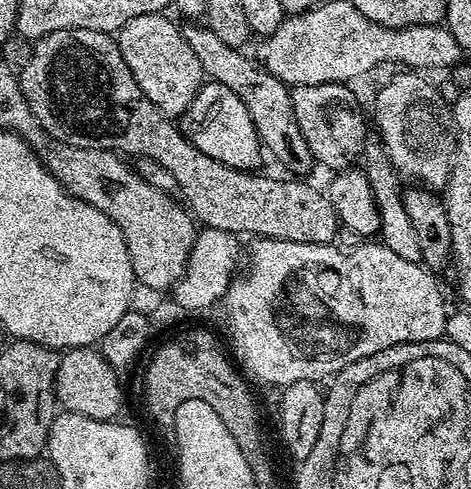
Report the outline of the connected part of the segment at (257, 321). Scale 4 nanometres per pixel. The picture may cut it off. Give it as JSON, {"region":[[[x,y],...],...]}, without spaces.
{"region":[[[263,238],[253,239],[251,243],[252,249],[249,252],[247,249],[246,252],[248,269],[245,272],[243,269],[233,279],[232,285],[229,286],[228,292],[224,295],[222,308],[228,311],[228,324],[232,327],[232,344],[236,347],[237,357],[235,356],[235,359],[238,361],[239,367],[253,381],[255,381],[254,379],[261,380],[264,384],[277,384],[277,386],[302,382],[303,380],[320,382],[323,381],[323,376],[335,377],[336,373],[346,366],[350,366],[362,358],[370,358],[370,354],[378,354],[378,350],[390,350],[390,346],[398,346],[399,344],[430,342],[441,339],[445,335],[450,312],[449,309],[444,309],[444,296],[440,293],[440,284],[432,277],[435,275],[425,268],[423,263],[400,258],[381,242],[360,242],[357,243],[360,244],[357,248],[352,248],[349,252],[343,252],[342,249],[336,248],[335,243],[307,244],[306,242],[286,242],[285,240],[266,240]]]}

